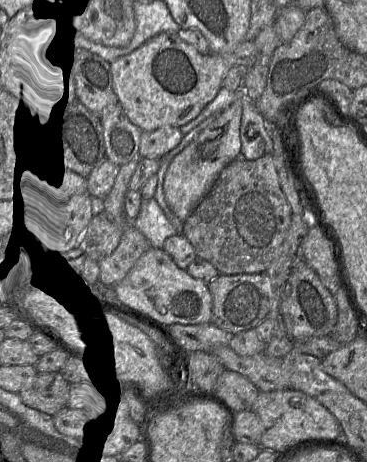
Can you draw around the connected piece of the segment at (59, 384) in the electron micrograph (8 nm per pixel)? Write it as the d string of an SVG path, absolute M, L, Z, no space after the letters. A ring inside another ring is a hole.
M37 371L32 381L17 394L29 407L54 416L67 404L69 384L60 372Z

